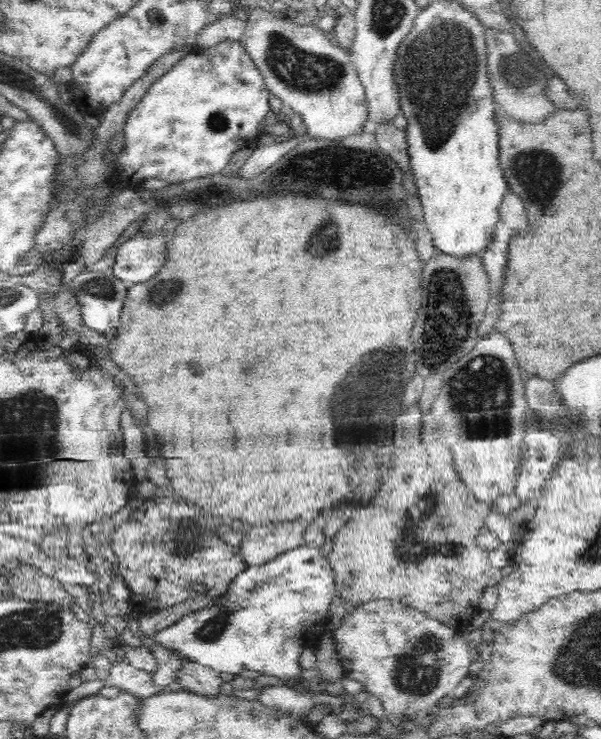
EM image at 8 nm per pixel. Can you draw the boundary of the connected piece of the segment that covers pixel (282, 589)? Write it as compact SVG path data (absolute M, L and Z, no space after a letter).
M307 545L294 548L284 555L276 556L263 566L249 567L235 581L230 591L223 595L226 602L222 606L212 606L202 612L194 612L180 622L174 622L168 627L158 629L152 640L168 651L214 669L216 672L226 672L240 675L243 670L255 670L258 674L277 676L288 680L302 672L299 667L301 648L297 646L300 626L310 622L327 623L327 612L332 597L335 596L335 579L331 562L322 555L318 547Z

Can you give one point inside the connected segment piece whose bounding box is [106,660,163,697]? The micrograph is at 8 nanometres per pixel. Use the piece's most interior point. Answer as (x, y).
(122, 675)

